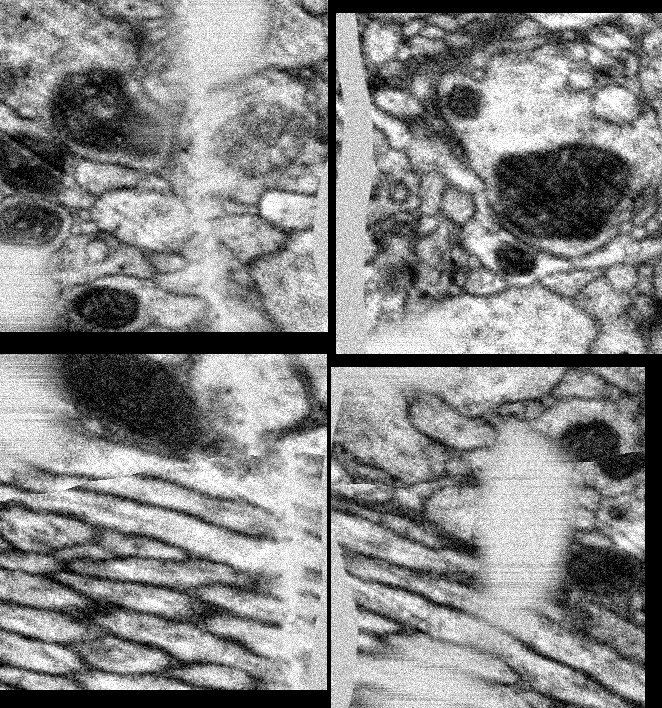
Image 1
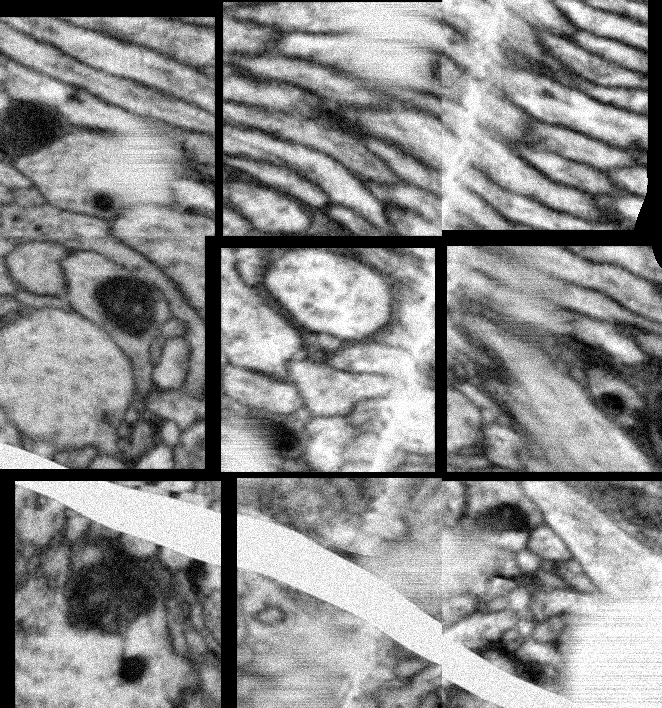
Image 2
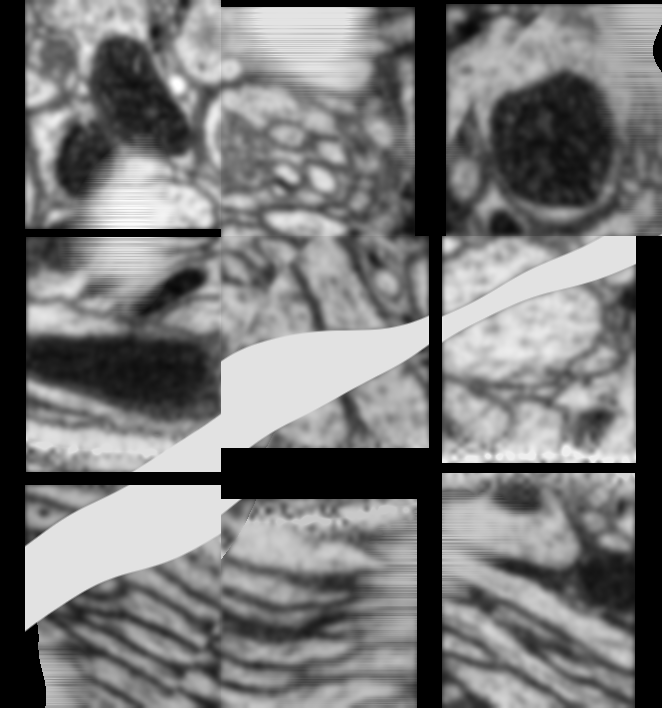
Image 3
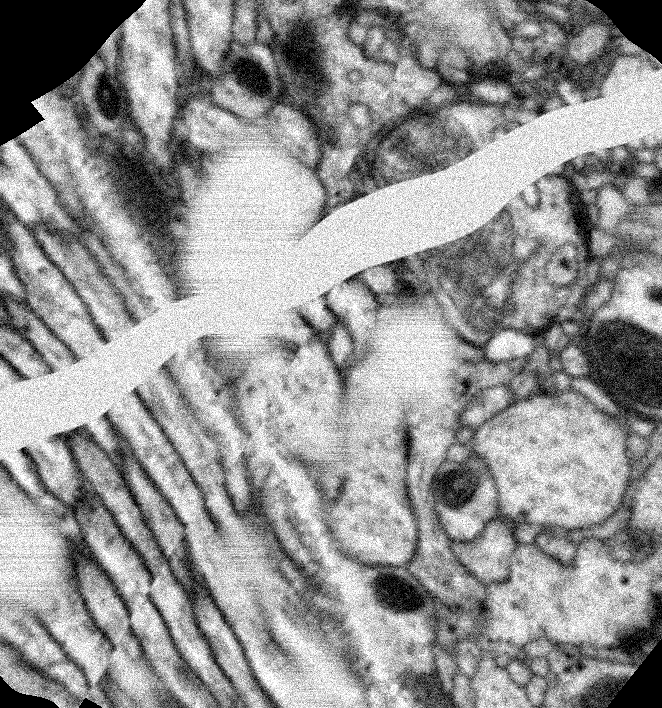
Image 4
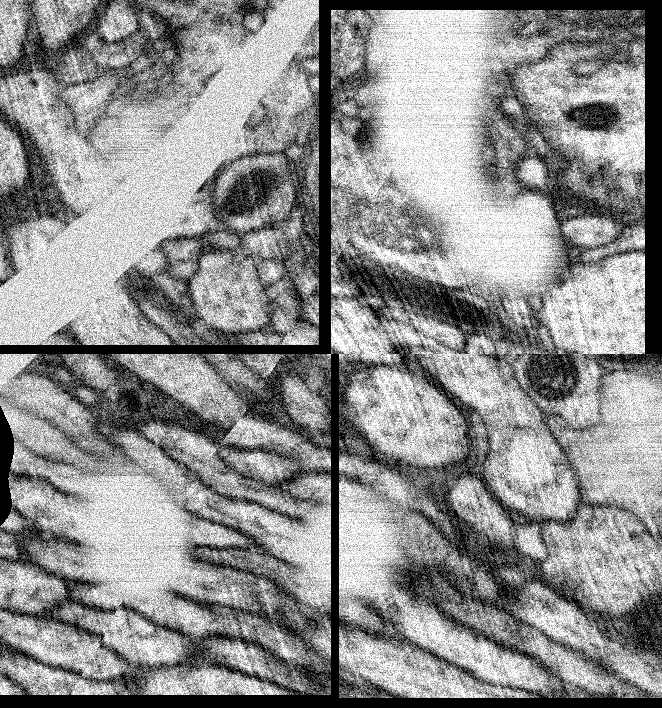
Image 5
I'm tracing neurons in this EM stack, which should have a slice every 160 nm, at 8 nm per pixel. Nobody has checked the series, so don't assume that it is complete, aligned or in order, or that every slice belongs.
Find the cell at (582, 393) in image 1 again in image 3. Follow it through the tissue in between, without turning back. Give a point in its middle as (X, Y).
(607, 357)

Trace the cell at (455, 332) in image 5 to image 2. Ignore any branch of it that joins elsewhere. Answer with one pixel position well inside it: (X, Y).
(252, 389)

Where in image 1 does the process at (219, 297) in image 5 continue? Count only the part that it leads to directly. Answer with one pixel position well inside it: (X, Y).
(153, 222)

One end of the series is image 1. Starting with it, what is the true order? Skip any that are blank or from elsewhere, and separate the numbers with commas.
1, 3, 4, 2, 5

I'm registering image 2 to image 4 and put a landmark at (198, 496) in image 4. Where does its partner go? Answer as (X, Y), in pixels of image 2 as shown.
(374, 164)

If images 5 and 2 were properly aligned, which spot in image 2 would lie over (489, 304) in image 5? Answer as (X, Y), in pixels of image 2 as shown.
(164, 391)

